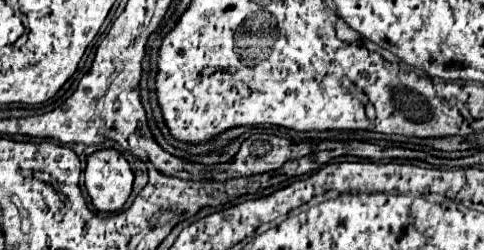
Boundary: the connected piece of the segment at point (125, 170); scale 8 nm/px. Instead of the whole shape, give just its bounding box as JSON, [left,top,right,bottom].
[85,148,133,212]

